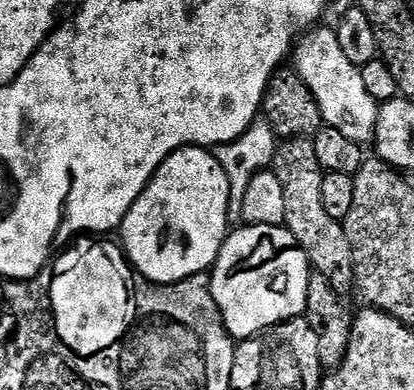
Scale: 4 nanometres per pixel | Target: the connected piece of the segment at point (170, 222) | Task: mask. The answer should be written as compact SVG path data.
M204 147L172 151L119 224L126 260L140 278L153 282L150 284L181 285L193 275L208 272L227 238L229 179L209 155Z

